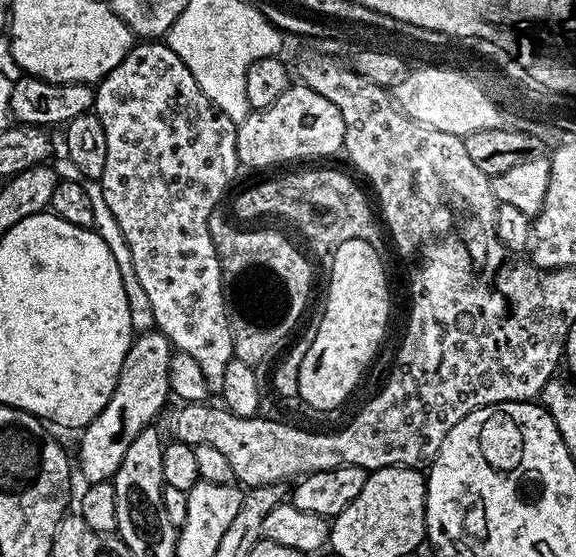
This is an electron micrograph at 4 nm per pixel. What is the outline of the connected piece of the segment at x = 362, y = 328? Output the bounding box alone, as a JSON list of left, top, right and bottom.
[298,236,391,410]

